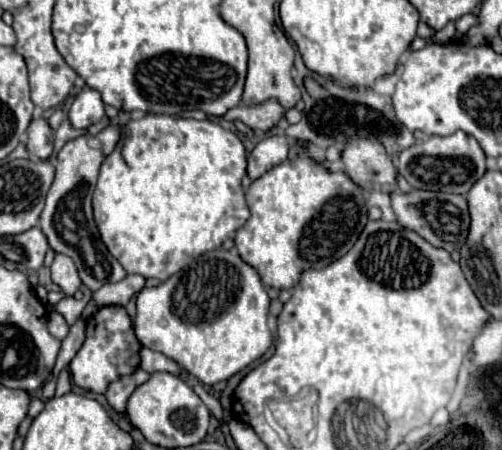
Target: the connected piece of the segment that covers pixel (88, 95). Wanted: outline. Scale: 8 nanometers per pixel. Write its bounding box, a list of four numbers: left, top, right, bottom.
[70,89,104,129]

